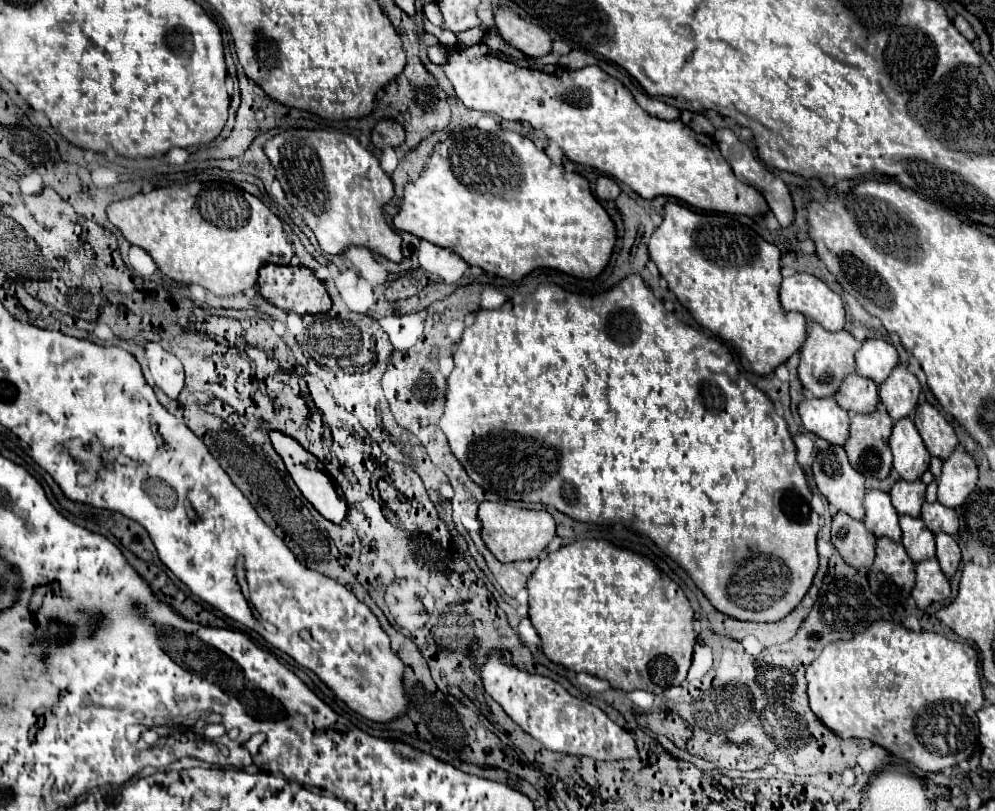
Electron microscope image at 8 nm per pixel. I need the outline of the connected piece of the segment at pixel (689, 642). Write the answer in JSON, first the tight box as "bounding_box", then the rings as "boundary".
{"bounding_box":[528,539,696,695],"boundary":[[[602,539],[576,541],[556,553],[548,553],[540,561],[528,579],[528,593],[530,621],[550,661],[576,673],[592,673],[622,691],[644,689],[658,695],[686,679],[696,645],[694,611],[680,585],[664,575],[650,559]]]}

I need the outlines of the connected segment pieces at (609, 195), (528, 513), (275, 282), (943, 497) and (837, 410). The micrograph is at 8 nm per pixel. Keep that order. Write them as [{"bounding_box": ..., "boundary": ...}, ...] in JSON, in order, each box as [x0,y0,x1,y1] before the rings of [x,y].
[{"bounding_box":[596,175,620,201],"boundary":[[[600,175],[596,179],[596,195],[604,201],[614,201],[620,195],[620,187],[616,185],[616,181],[612,177]]]},{"bounding_box":[478,503,556,561],"boundary":[[[480,503],[478,519],[482,521],[482,539],[492,555],[502,561],[524,561],[538,557],[552,537],[556,535],[556,523],[548,511],[532,511],[532,509],[518,509],[506,503]]]},{"bounding_box":[260,265,332,315],"boundary":[[[264,265],[260,269],[260,295],[270,301],[272,305],[284,309],[284,311],[294,311],[298,315],[306,313],[326,313],[332,307],[332,299],[324,287],[324,283],[310,271],[308,267],[292,267],[292,265]]]},{"bounding_box":[938,447,976,509],"boundary":[[[956,447],[956,451],[952,451],[948,459],[944,459],[942,475],[938,479],[938,501],[952,509],[960,507],[976,489],[976,483],[976,461],[962,447]]]},{"bounding_box":[798,397,850,445],"boundary":[[[834,397],[802,399],[798,413],[806,431],[826,439],[828,443],[844,445],[844,441],[848,439],[850,415],[836,403]]]}]

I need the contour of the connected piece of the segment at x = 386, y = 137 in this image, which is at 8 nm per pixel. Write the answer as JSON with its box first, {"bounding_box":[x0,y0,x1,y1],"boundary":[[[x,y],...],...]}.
{"bounding_box":[372,119,404,149],"boundary":[[[378,119],[376,127],[372,129],[372,143],[378,149],[398,147],[404,143],[404,127],[394,119]]]}

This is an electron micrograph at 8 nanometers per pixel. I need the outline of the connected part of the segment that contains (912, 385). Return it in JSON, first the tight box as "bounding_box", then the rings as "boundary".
{"bounding_box":[878,365,920,421],"boundary":[[[898,365],[896,369],[892,369],[888,379],[878,385],[878,395],[888,415],[896,421],[908,417],[916,409],[920,397],[920,383],[906,367]]]}

